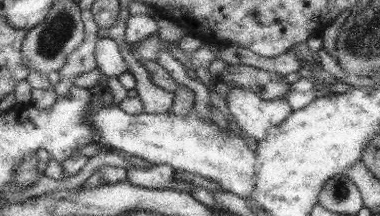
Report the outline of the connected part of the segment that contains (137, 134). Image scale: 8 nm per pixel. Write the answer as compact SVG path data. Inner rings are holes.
M111 105L102 107L89 118L101 145L136 156L153 165L168 164L179 173L199 174L216 181L220 188L241 198L248 199L251 189L254 189L257 154L249 149L245 139L232 130L221 129L212 119L202 119L194 108L185 116L172 111L132 115L123 112L117 105Z

